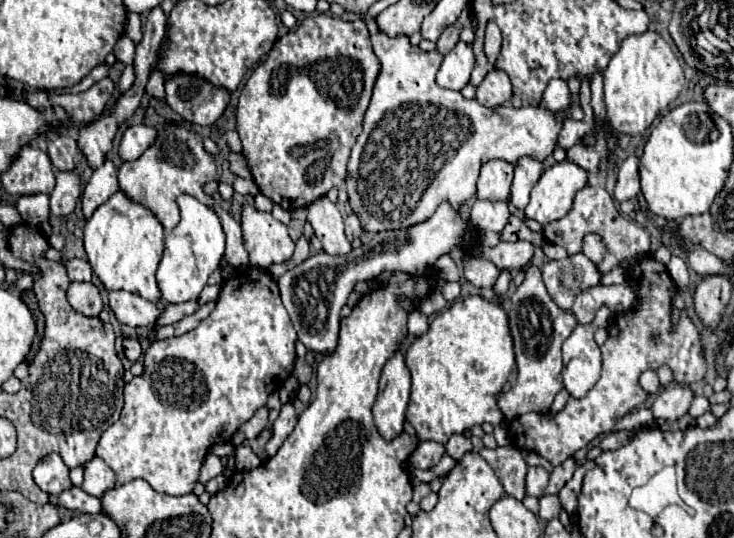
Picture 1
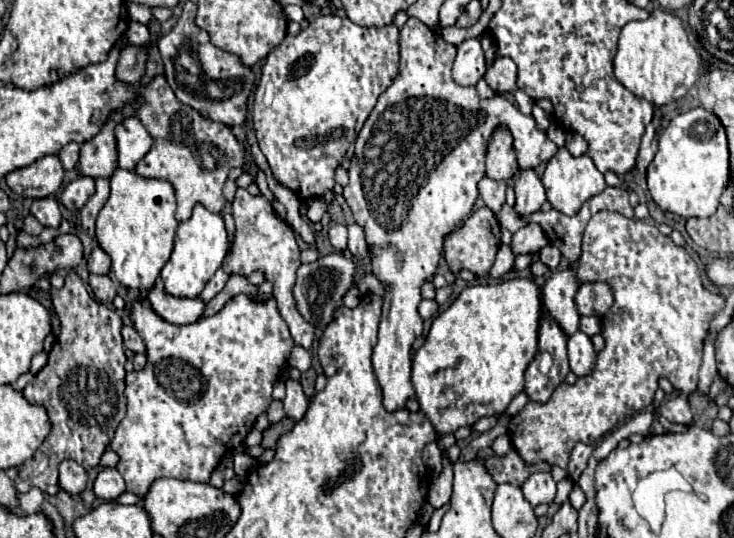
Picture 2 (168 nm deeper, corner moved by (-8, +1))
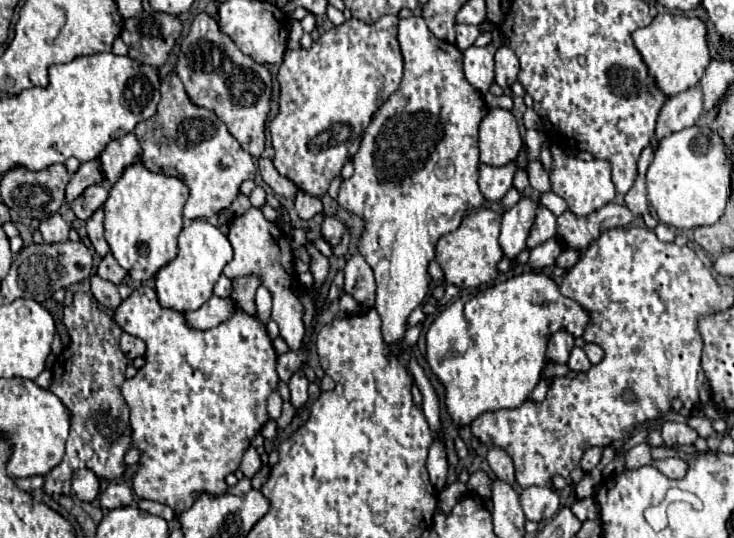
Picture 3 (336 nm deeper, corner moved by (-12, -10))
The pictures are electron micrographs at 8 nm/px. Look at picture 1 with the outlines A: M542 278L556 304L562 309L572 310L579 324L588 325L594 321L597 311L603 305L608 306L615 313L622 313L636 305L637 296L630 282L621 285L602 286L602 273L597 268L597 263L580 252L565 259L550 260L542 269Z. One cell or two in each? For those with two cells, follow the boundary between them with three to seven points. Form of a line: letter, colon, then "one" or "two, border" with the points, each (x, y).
A: two, border (600, 284), (585, 288), (573, 300), (571, 309)

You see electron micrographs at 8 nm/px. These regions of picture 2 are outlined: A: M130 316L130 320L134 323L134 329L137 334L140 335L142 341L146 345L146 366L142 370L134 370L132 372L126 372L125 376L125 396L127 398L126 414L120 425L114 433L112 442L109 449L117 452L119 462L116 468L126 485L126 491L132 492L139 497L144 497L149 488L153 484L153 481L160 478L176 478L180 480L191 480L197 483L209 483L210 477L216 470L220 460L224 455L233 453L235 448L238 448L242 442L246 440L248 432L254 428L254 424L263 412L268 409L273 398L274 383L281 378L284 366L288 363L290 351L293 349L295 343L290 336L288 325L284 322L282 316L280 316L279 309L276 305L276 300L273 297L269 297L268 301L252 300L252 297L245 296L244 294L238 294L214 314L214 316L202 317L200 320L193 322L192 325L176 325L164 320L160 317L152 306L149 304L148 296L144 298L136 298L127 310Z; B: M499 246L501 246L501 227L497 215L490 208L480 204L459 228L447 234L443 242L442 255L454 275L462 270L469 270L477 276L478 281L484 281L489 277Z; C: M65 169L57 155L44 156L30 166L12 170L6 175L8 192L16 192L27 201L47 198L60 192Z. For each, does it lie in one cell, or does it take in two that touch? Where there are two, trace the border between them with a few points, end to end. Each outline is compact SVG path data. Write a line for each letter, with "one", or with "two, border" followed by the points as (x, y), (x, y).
A: one
B: one
C: one

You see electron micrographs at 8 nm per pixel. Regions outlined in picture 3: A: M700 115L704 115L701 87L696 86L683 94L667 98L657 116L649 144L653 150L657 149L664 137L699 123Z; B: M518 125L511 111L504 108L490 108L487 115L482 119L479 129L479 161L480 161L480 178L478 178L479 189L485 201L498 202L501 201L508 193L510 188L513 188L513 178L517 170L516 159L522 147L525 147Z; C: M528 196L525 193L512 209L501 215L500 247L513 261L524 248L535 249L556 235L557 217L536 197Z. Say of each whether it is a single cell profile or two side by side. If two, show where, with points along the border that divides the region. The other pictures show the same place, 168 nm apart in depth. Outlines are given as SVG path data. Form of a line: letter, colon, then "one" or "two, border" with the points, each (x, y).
A: one
B: two, border (515, 162), (512, 161), (504, 166), (481, 164)
C: two, border (539, 204), (525, 241), (526, 247)

